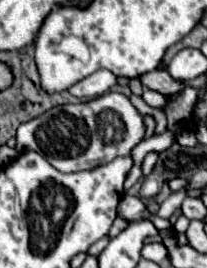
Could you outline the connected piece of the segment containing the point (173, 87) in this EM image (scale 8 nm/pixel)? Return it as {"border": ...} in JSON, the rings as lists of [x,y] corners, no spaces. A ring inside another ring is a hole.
{"border":[[[157,68],[155,71],[151,71],[149,75],[145,73],[141,77],[141,83],[149,89],[155,89],[159,93],[165,93],[165,95],[171,95],[171,93],[179,93],[183,91],[185,85],[177,83],[173,77],[169,77],[169,73],[164,68]]]}

